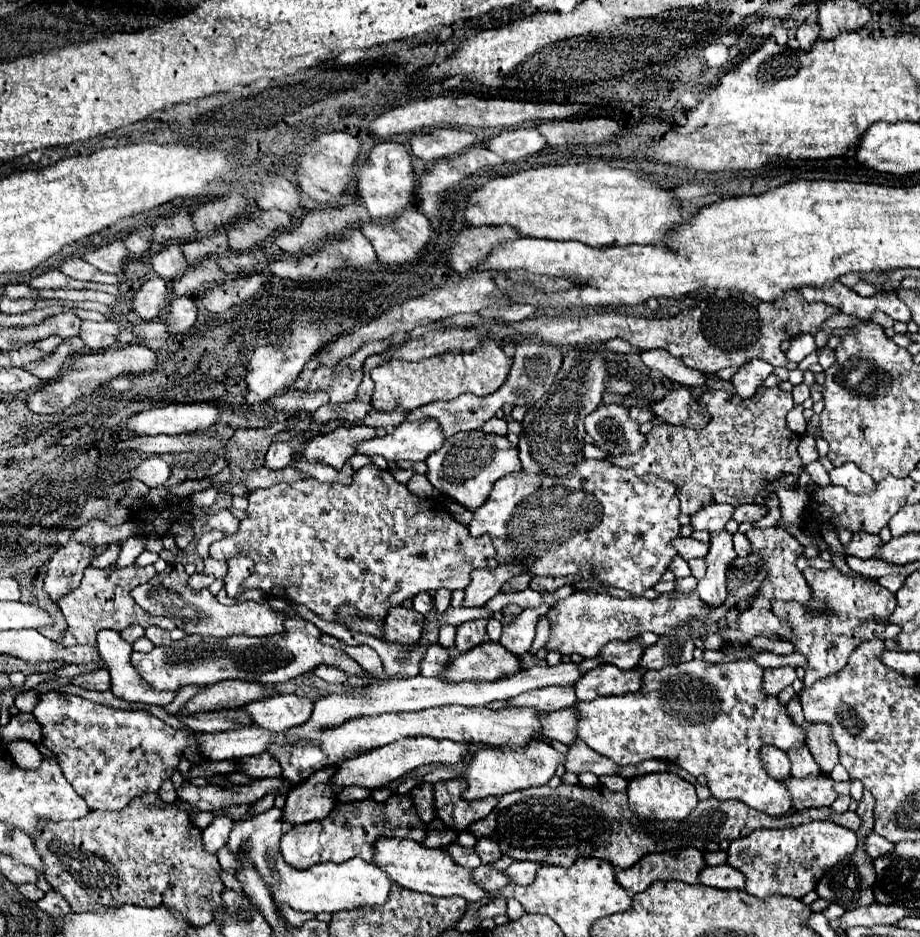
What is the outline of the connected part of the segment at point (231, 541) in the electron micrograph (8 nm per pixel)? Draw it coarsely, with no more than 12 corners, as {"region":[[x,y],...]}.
{"region":[[377,465],[251,491],[245,589],[381,621],[499,565]]}

